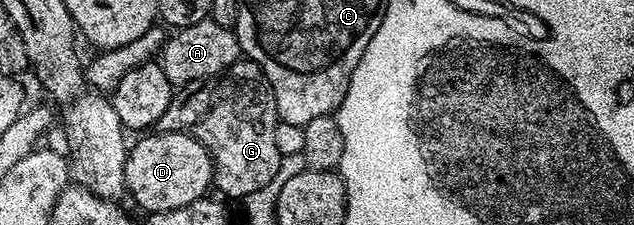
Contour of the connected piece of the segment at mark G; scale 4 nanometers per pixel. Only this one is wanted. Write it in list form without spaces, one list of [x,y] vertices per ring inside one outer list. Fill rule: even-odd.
[[[240,58],[227,68],[223,81],[223,92],[220,95],[218,92],[205,117],[193,128],[193,138],[206,149],[211,159],[213,183],[216,188],[219,186],[218,194],[228,200],[242,201],[257,193],[257,189],[265,189],[265,185],[277,177],[281,120],[275,104],[275,90],[252,59]]]

